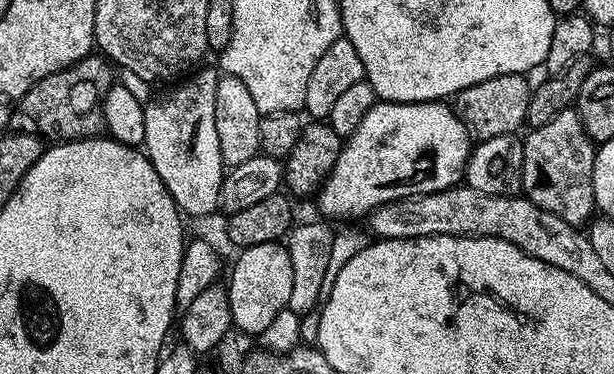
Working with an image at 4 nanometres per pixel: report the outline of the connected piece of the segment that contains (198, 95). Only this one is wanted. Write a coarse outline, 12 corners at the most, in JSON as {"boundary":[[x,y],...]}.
{"boundary":[[219,69],[144,104],[144,151],[178,211],[219,211]]}

